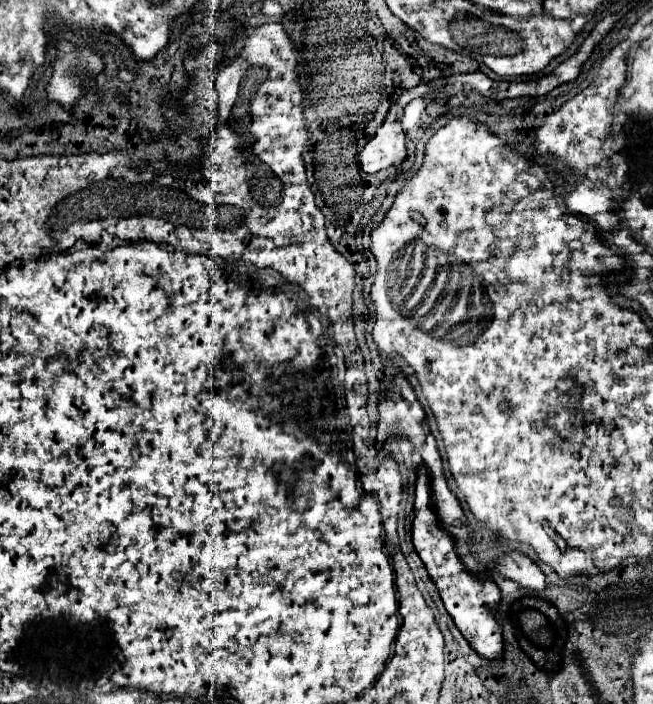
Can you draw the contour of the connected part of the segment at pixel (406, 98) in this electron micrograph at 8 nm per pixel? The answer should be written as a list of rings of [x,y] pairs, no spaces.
[[[407,91],[391,105],[383,125],[377,129],[375,137],[359,153],[359,163],[365,173],[377,173],[381,169],[399,167],[407,159],[401,115],[405,105],[413,99],[415,93],[417,91]]]

